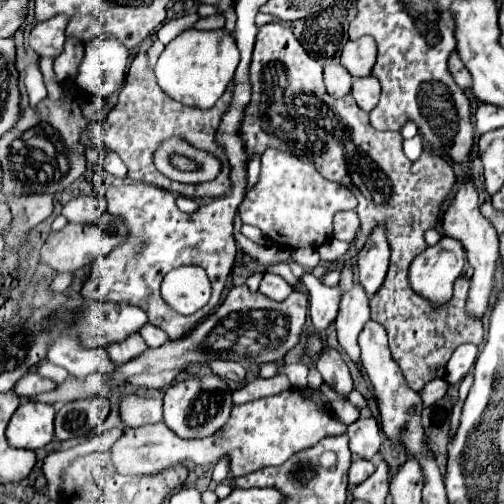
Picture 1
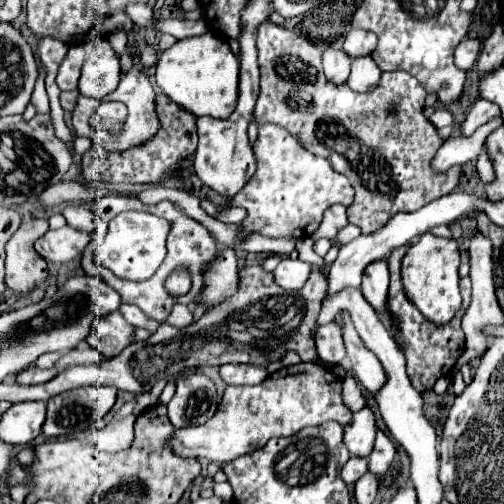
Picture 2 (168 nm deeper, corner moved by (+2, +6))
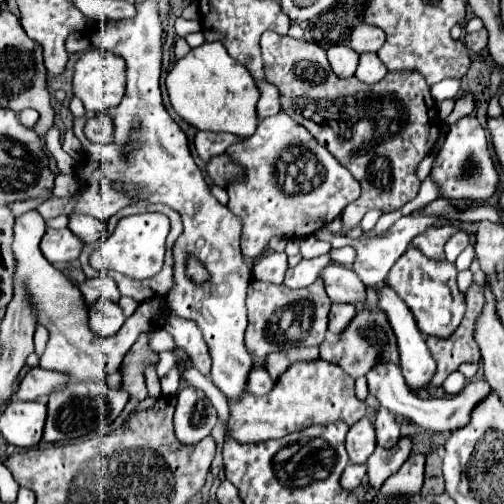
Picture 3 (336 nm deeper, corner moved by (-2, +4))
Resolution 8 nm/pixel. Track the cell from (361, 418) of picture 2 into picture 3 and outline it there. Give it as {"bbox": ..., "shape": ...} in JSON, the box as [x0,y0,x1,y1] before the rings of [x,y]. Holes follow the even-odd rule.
{"bbox":[346,417,376,463],"shape":[[[368,417],[354,423],[346,435],[346,451],[352,463],[366,463],[366,459],[376,449],[376,431]]]}

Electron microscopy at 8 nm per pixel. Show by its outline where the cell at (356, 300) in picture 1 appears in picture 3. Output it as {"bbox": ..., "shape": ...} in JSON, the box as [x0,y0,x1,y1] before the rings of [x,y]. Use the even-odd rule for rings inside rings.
{"bbox":[366,361,490,431],"shape":[[[380,361],[376,363],[368,373],[366,373],[366,379],[368,379],[368,389],[370,389],[370,395],[376,397],[380,401],[382,407],[386,407],[390,413],[394,415],[402,415],[406,419],[410,419],[412,423],[420,425],[422,429],[426,431],[454,431],[458,427],[464,427],[470,419],[470,411],[476,407],[476,403],[480,399],[484,399],[488,393],[490,393],[490,387],[484,379],[472,379],[466,383],[466,387],[458,393],[458,395],[452,395],[452,397],[442,397],[442,399],[436,399],[436,397],[430,397],[430,399],[420,399],[418,395],[414,395],[410,391],[410,387],[406,385],[404,381],[404,375],[400,371],[400,365],[398,363],[392,363],[392,361]]]}

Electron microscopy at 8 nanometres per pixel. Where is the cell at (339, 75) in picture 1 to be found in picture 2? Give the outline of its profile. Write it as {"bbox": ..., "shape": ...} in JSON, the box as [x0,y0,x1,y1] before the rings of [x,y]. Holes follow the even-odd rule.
{"bbox":[322,49,352,85],"shape":[[[326,49],[322,63],[324,63],[324,75],[328,77],[328,81],[332,81],[336,85],[346,83],[348,75],[350,75],[352,59],[342,49]]]}

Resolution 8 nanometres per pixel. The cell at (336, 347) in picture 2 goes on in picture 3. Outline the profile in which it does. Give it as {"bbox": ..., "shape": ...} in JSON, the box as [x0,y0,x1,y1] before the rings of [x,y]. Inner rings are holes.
{"bbox":[328,305,356,337],"shape":[[[332,305],[328,315],[328,331],[332,337],[338,337],[344,333],[344,329],[350,325],[350,321],[356,315],[356,307],[348,305]]]}

